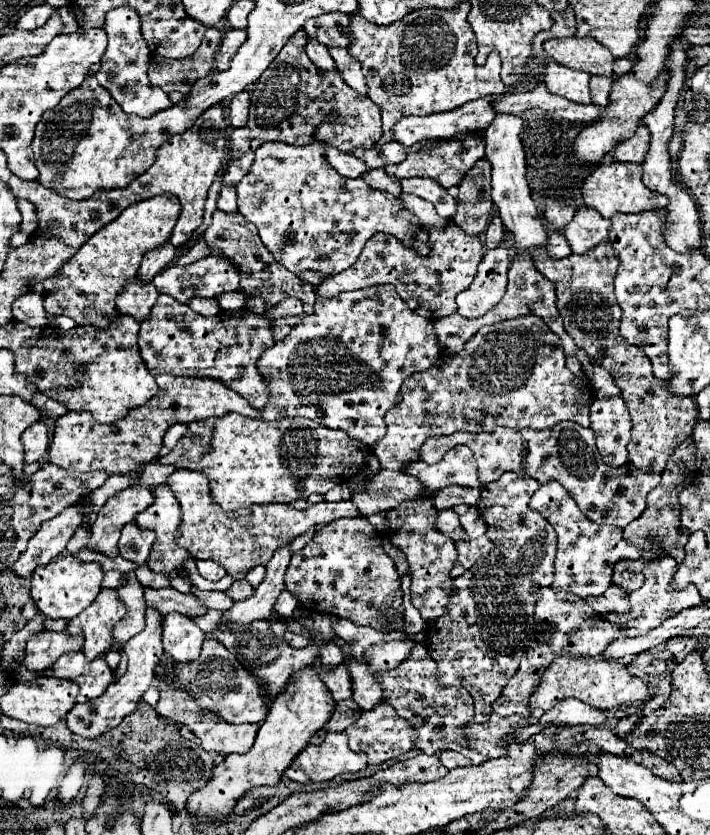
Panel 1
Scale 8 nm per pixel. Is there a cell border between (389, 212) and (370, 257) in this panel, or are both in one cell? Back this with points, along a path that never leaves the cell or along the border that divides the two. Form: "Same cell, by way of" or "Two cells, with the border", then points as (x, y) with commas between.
Two cells, with the border (353, 266), (357, 262), (365, 243), (368, 243), (369, 239), (373, 238), (373, 235), (386, 233), (397, 238), (398, 242)

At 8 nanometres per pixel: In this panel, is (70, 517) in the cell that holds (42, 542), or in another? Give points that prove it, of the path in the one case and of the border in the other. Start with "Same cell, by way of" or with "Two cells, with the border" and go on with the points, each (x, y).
Same cell, by way of (55, 527)

